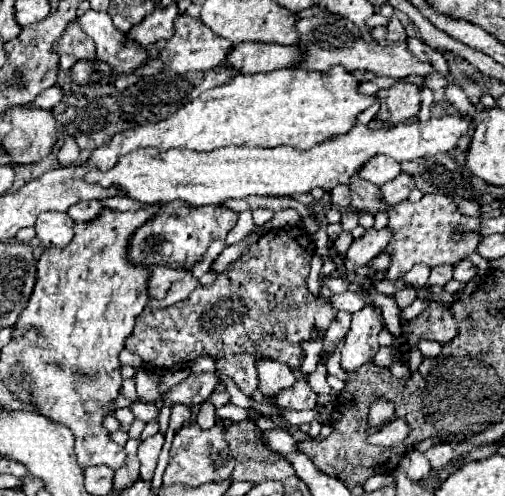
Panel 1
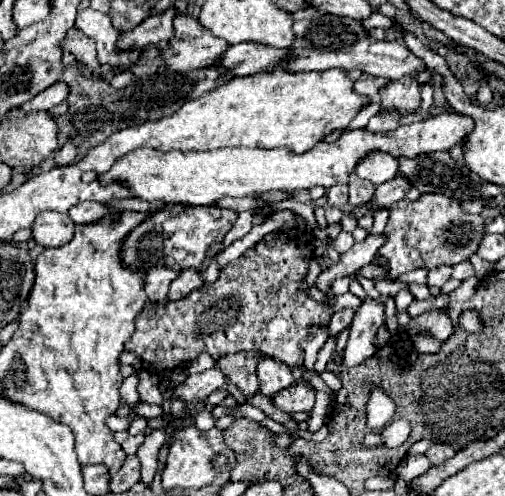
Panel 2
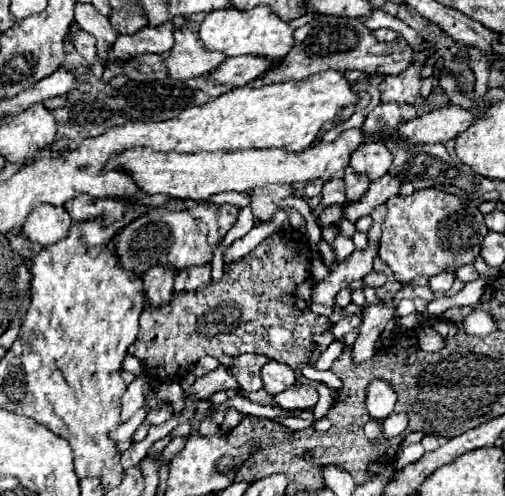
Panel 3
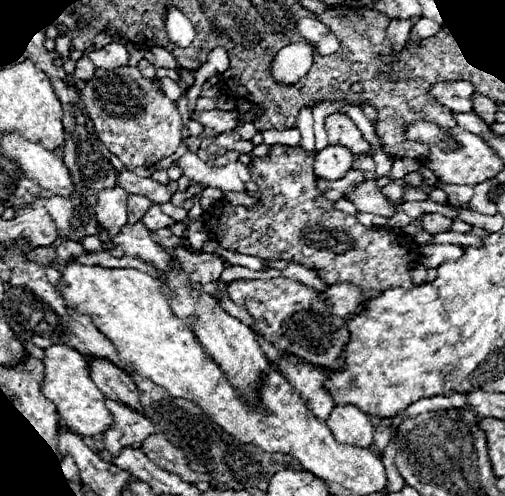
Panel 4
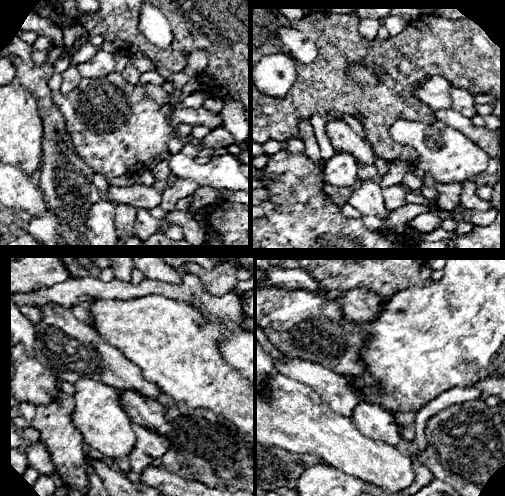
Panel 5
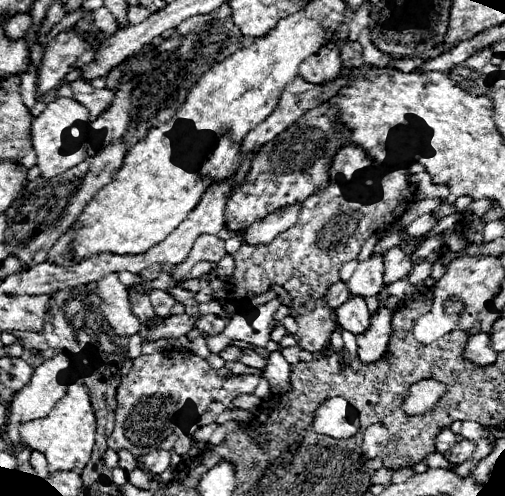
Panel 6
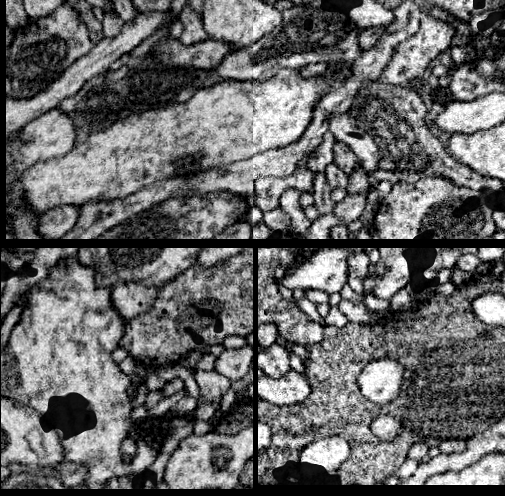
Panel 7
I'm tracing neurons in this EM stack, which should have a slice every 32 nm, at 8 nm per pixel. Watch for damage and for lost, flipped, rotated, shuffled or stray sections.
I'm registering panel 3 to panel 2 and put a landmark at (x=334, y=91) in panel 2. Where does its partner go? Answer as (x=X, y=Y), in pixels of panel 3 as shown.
(x=335, y=91)

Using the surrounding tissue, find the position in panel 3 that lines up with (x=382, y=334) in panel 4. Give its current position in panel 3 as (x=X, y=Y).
(x=103, y=302)

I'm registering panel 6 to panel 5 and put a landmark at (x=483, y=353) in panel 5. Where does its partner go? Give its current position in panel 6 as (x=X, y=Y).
(x=444, y=90)

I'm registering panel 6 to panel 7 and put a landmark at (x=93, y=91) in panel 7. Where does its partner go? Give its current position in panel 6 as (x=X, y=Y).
(x=202, y=24)

